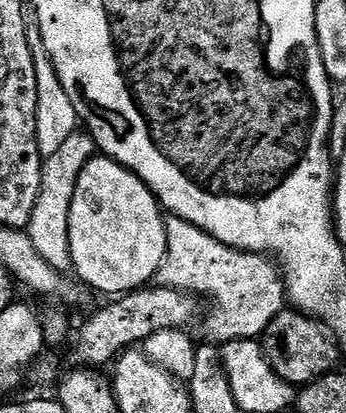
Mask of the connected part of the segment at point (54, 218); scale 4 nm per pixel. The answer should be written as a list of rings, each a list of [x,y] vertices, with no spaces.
[[[78,131],[67,140],[58,152],[46,156],[42,160],[40,195],[32,210],[28,233],[31,245],[43,256],[43,261],[51,265],[51,269],[62,273],[73,266],[71,261],[71,241],[69,240],[69,215],[71,201],[75,195],[75,185],[82,169],[96,156],[97,146],[91,135]]]

